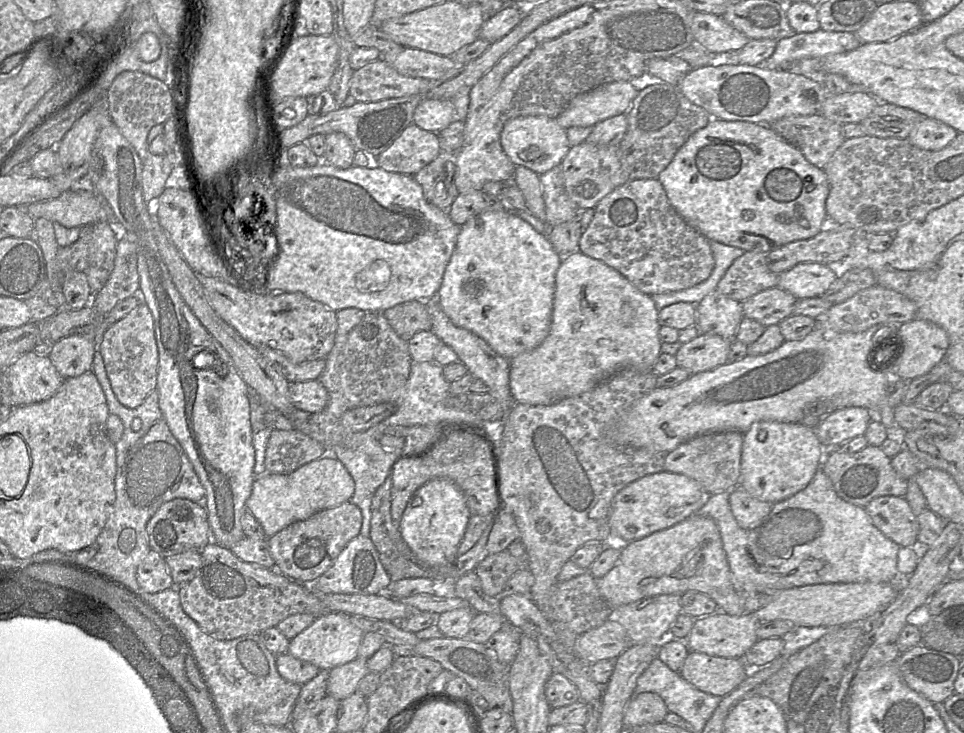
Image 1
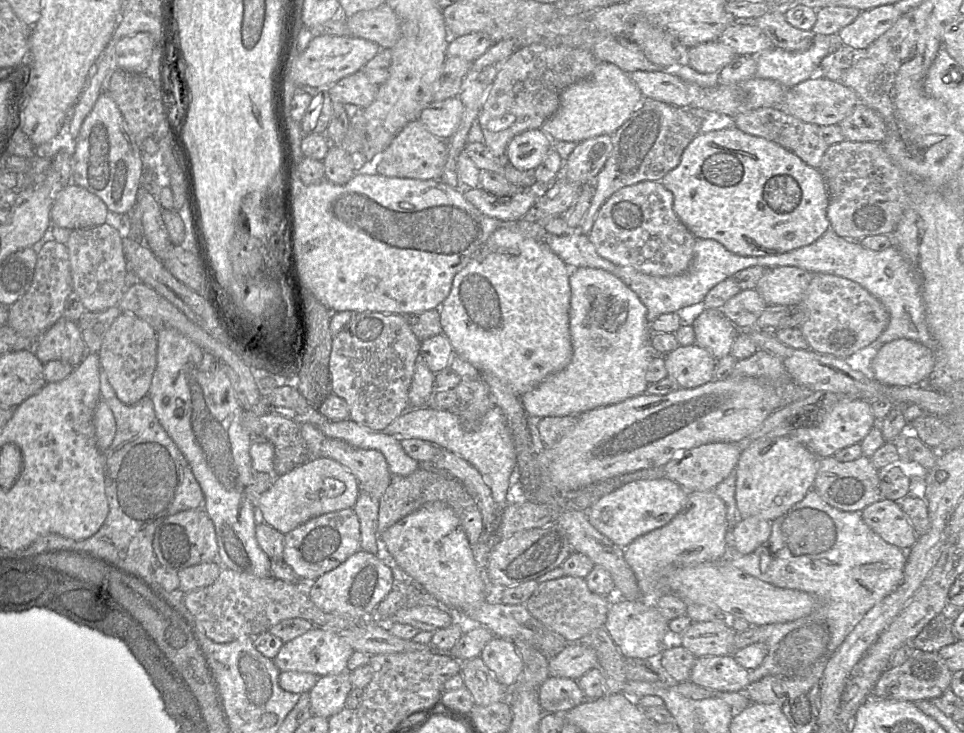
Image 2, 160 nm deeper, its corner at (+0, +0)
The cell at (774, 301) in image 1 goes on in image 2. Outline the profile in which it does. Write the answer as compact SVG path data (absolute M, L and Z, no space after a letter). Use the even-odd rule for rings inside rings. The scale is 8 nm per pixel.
M747 289L730 298L720 310L738 329L755 329L766 307L766 302L756 289Z

